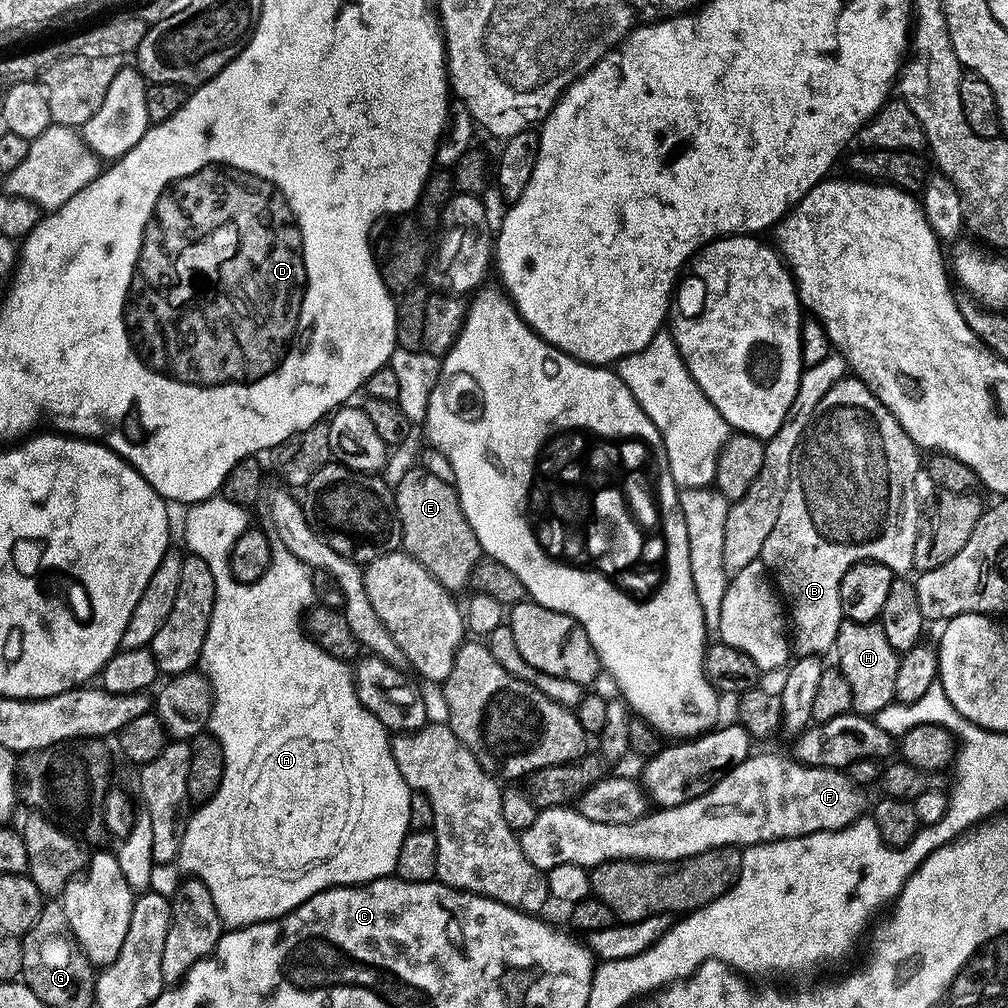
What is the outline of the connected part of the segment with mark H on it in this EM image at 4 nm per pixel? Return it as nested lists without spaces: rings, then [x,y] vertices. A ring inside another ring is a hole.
[[[845,618],[838,630],[835,656],[840,673],[846,678],[846,682],[850,682],[852,711],[856,715],[875,717],[878,710],[896,700],[894,678],[898,678],[900,656],[894,650],[894,646],[886,642],[886,634],[882,634],[879,623],[863,624]]]

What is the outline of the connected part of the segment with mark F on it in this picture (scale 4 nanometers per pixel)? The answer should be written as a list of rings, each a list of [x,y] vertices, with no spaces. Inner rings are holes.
[[[758,752],[749,754],[738,766],[729,768],[706,794],[682,802],[682,806],[649,811],[640,820],[627,822],[626,825],[594,822],[572,806],[541,808],[529,828],[519,833],[522,854],[526,854],[535,868],[541,870],[567,864],[577,864],[591,870],[611,860],[681,860],[711,848],[769,844],[775,840],[789,840],[815,832],[833,832],[847,828],[865,815],[860,788],[848,777],[847,771],[838,768],[808,768],[787,755],[784,757],[775,756],[772,752]]]

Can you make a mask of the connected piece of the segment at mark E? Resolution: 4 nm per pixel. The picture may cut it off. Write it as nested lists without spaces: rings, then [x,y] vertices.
[[[412,468],[401,474],[400,481],[395,481],[394,491],[402,522],[403,551],[413,556],[449,592],[456,594],[459,588],[467,589],[482,553],[470,522],[466,522],[455,487],[424,468]]]

